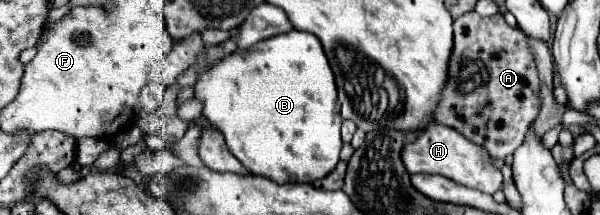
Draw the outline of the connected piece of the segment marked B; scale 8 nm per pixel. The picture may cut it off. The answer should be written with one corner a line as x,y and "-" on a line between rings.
290,31
290,33
284,33
284,35
276,35
276,37
270,37
254,47
250,47
248,51
244,53
232,53
228,55
226,59
222,59
218,63
218,67
212,67
210,71
204,71
202,75
198,75
198,83
196,83
196,97
204,101
204,111
202,115
214,125
218,127
224,137
226,137
226,145
230,149
230,153
252,173
252,175
262,175
262,177
268,177
276,183
314,183
322,177
326,177
334,167
336,163
340,161
340,149
342,149
342,139
340,139
340,103
338,103
338,93
336,93
336,83
334,83
334,73
330,69
330,63
324,55
324,49
322,49
322,43
316,35
310,35
310,33
304,33
304,31

